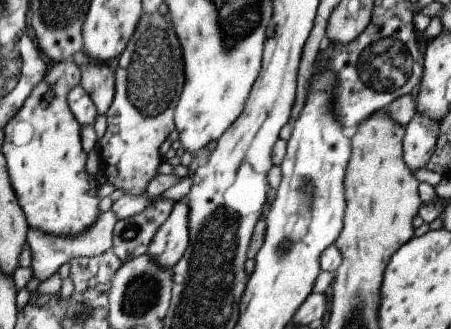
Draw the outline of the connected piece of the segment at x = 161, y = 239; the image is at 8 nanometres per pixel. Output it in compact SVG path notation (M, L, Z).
M185 199L174 202L169 216L157 229L147 245L145 254L160 269L170 269L187 248L189 242L188 212Z

